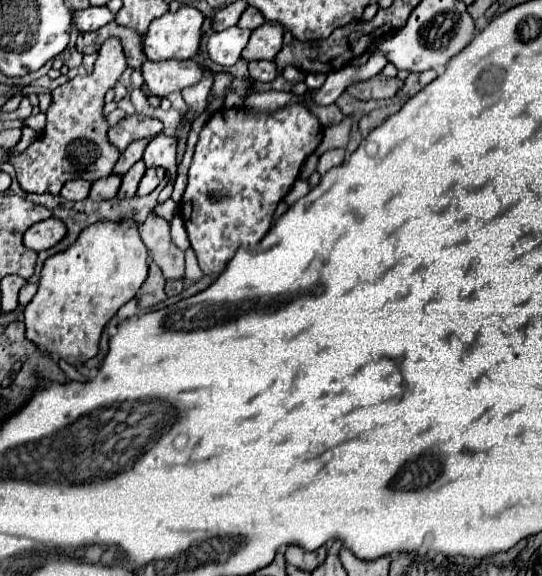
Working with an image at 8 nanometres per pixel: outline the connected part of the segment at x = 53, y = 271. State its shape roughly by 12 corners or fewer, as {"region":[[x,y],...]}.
{"region":[[133,222],[51,256],[27,340],[79,368],[147,278]]}

